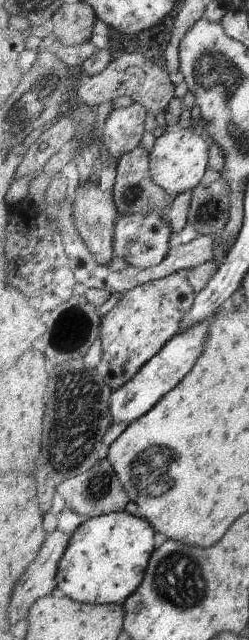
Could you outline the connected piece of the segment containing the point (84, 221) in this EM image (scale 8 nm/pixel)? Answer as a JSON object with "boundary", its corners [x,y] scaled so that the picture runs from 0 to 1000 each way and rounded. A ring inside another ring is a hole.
{"boundary":[[[349,286],[309,298],[309,311],[297,316],[301,348],[317,358],[321,369],[333,372],[337,386],[353,386],[386,402],[394,411],[438,416],[462,405],[466,356],[478,338],[490,334],[462,313],[462,300],[410,298],[398,288]]]}

